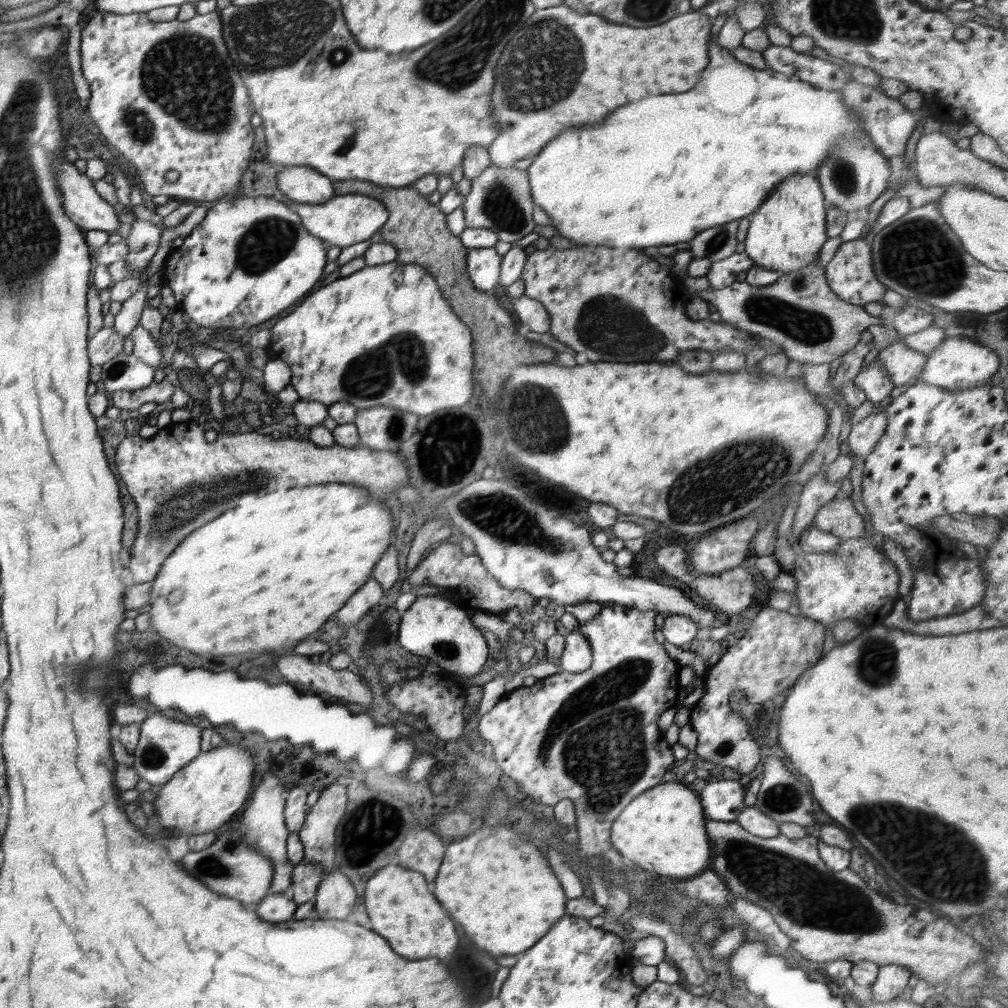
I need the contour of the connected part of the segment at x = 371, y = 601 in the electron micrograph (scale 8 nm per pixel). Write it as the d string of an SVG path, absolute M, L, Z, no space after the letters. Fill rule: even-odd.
M368 578L368 582L362 588L358 588L354 596L338 610L340 626L350 626L358 622L382 596L384 596L384 590L380 584L374 578Z

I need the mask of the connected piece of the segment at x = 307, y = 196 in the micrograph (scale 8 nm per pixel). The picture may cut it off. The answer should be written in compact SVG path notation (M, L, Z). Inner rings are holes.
M307 166L279 168L277 187L297 203L320 204L334 197L333 180Z

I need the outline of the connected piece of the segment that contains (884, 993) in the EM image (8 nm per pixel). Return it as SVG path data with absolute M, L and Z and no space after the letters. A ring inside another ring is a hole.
M899 964L880 966L877 979L871 987L871 1000L873 1002L888 1002L894 1000L908 984L913 974Z

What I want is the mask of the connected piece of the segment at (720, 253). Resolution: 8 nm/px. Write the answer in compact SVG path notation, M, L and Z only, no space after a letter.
M738 222L714 226L712 230L697 234L689 242L688 247L694 259L706 257L712 264L717 263L735 253L736 232L738 232Z

